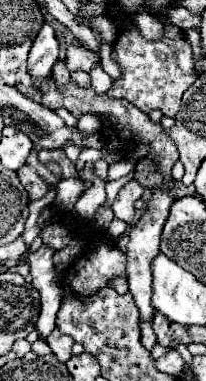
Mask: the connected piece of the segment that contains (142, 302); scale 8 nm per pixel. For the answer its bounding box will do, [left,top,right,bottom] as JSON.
[127,190,173,322]

